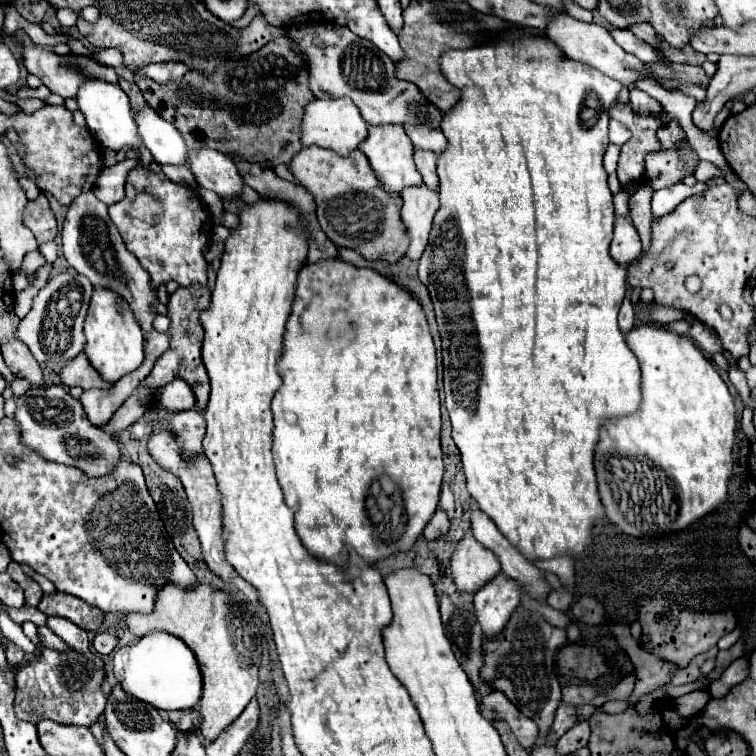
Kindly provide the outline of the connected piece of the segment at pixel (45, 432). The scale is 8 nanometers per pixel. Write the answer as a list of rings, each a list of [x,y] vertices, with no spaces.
[[[51,385],[45,389],[29,389],[23,397],[15,401],[15,421],[21,425],[25,445],[37,451],[41,457],[69,467],[77,467],[87,477],[103,477],[111,473],[117,461],[123,457],[117,439],[103,429],[91,425],[81,401],[73,399],[63,387]]]

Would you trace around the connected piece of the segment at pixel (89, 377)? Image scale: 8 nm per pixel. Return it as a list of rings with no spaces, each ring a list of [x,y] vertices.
[[[81,353],[81,355],[77,355],[61,373],[61,379],[63,379],[63,383],[67,385],[67,387],[73,387],[73,385],[77,385],[77,387],[81,387],[81,389],[109,389],[111,387],[111,383],[107,383],[95,369],[93,369],[93,365],[89,363],[89,359],[87,359],[87,355],[85,353]]]

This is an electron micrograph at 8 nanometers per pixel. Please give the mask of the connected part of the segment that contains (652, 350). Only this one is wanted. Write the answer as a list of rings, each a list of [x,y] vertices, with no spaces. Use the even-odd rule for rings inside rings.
[[[637,325],[625,335],[625,341],[641,365],[641,405],[635,413],[607,419],[601,425],[599,443],[595,447],[595,473],[601,503],[607,517],[627,535],[641,537],[643,529],[679,531],[711,513],[727,497],[737,423],[733,397],[713,363],[689,337],[679,337],[661,325]],[[613,453],[621,453],[621,457],[641,457],[641,461],[629,461],[629,465],[633,465],[629,473],[625,473],[625,469],[613,469],[613,473],[609,473],[605,465],[609,465]]]

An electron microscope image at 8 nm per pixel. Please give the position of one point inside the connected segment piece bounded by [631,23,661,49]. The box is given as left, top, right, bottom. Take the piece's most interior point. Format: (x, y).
(645, 32)

